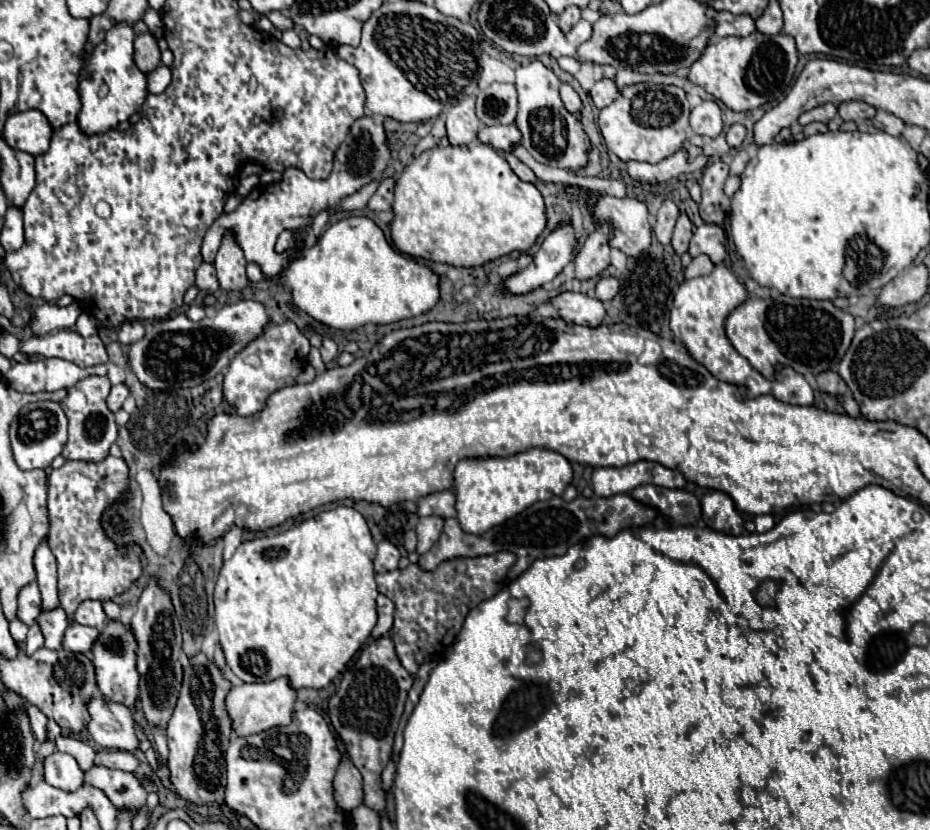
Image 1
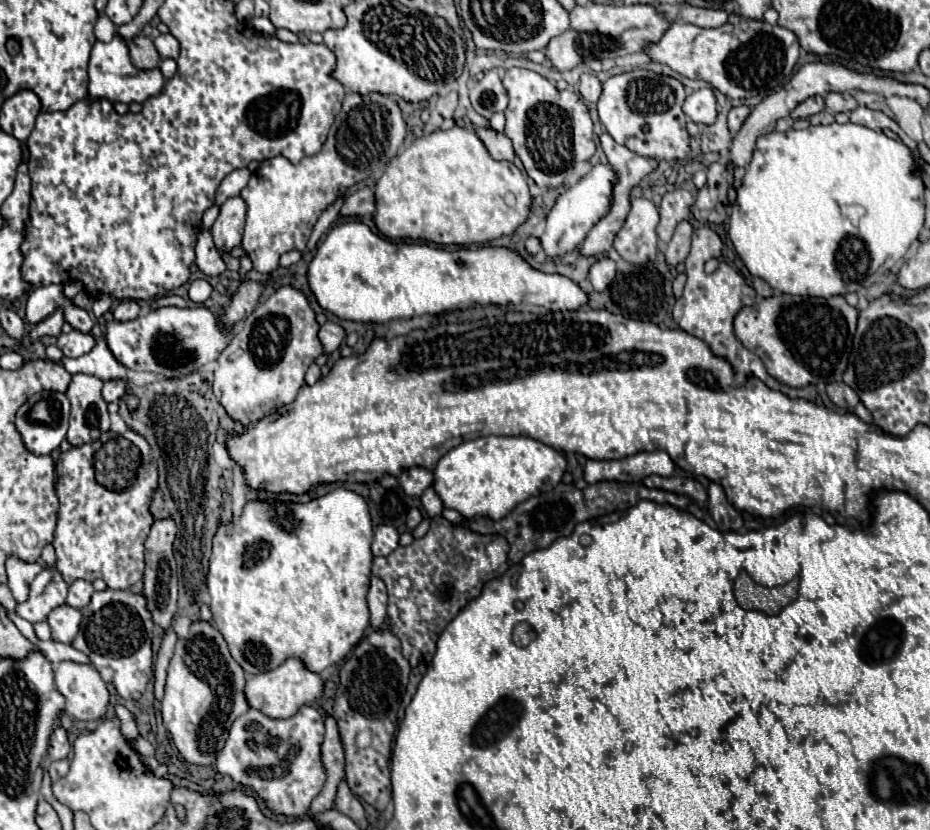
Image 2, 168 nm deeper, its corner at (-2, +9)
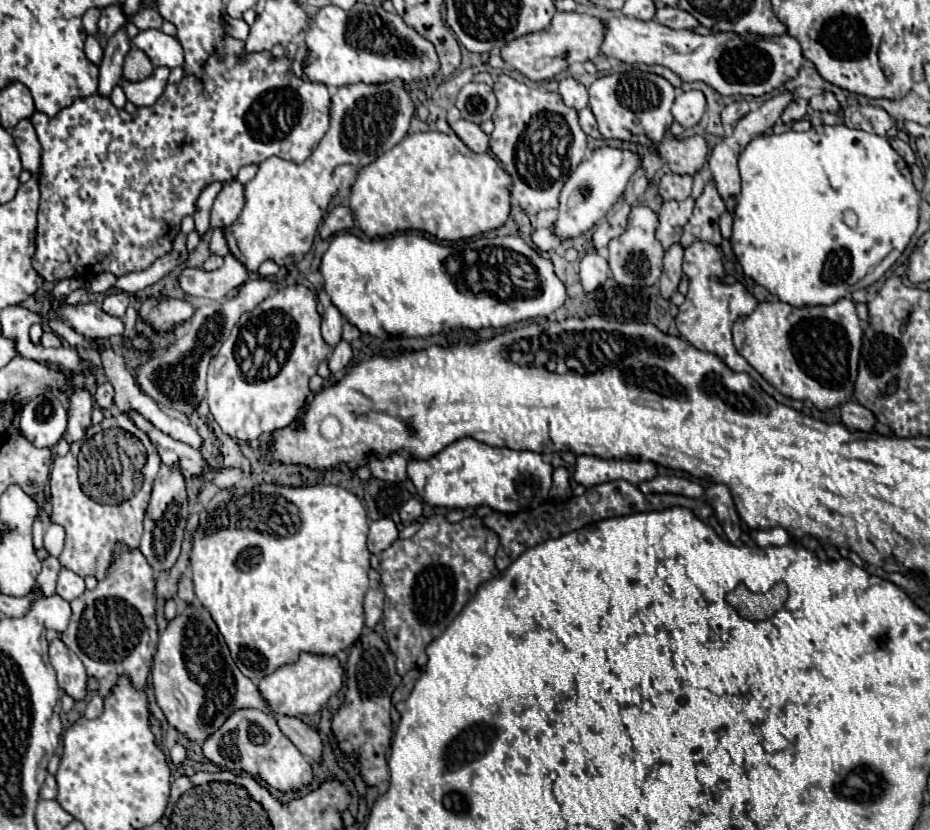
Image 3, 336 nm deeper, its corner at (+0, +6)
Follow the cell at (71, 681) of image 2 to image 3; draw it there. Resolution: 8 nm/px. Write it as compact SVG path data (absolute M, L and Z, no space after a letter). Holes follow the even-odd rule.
M60 641L50 643L50 663L56 671L60 689L70 695L74 701L82 701L88 693L88 673L82 661Z

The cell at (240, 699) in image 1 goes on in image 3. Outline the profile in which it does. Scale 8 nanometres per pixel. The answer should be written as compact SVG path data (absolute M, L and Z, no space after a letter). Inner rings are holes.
M302 653L296 663L278 667L272 675L266 675L258 683L258 691L262 693L262 699L266 701L268 709L274 715L286 715L286 717L318 713L326 705L326 701L340 691L340 687L342 687L342 667L338 659L324 655L310 655L310 653Z

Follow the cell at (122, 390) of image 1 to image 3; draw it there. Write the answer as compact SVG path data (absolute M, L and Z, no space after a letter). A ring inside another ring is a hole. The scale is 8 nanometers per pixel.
M102 383L94 395L94 401L102 407L102 409L112 409L114 405L114 387L110 383Z

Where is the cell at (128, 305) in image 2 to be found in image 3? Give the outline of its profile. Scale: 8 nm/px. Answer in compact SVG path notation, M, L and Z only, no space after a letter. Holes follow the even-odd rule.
M112 293L112 295L108 295L106 299L104 299L104 303L102 303L102 309L108 313L108 315L112 315L112 317L124 317L124 313L126 313L126 309L128 309L128 295L126 293Z

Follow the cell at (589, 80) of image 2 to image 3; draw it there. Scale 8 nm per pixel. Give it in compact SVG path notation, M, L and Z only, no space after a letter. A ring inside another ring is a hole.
M574 77L562 79L558 93L562 95L564 103L570 105L570 107L574 107L576 111L588 107L588 87L582 85L580 81L576 81Z

